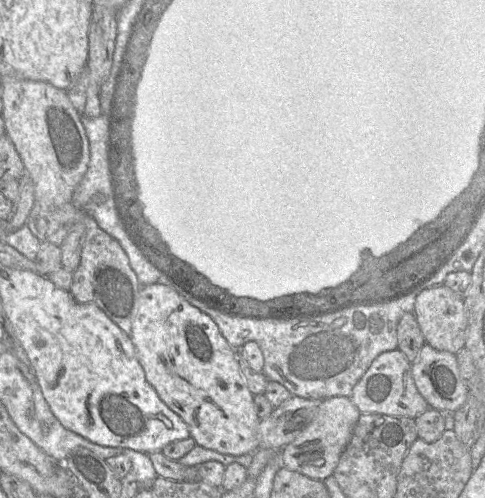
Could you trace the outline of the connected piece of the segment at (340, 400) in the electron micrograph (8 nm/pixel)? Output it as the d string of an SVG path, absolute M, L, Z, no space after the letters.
M335 396L319 401L311 422L292 442L281 449L282 465L311 479L323 481L333 474L361 414L350 397Z

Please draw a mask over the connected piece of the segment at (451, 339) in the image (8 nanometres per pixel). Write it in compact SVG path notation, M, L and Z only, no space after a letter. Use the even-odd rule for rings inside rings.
M445 285L427 288L415 301L414 314L425 342L439 351L456 354L465 345L467 316L463 295Z

